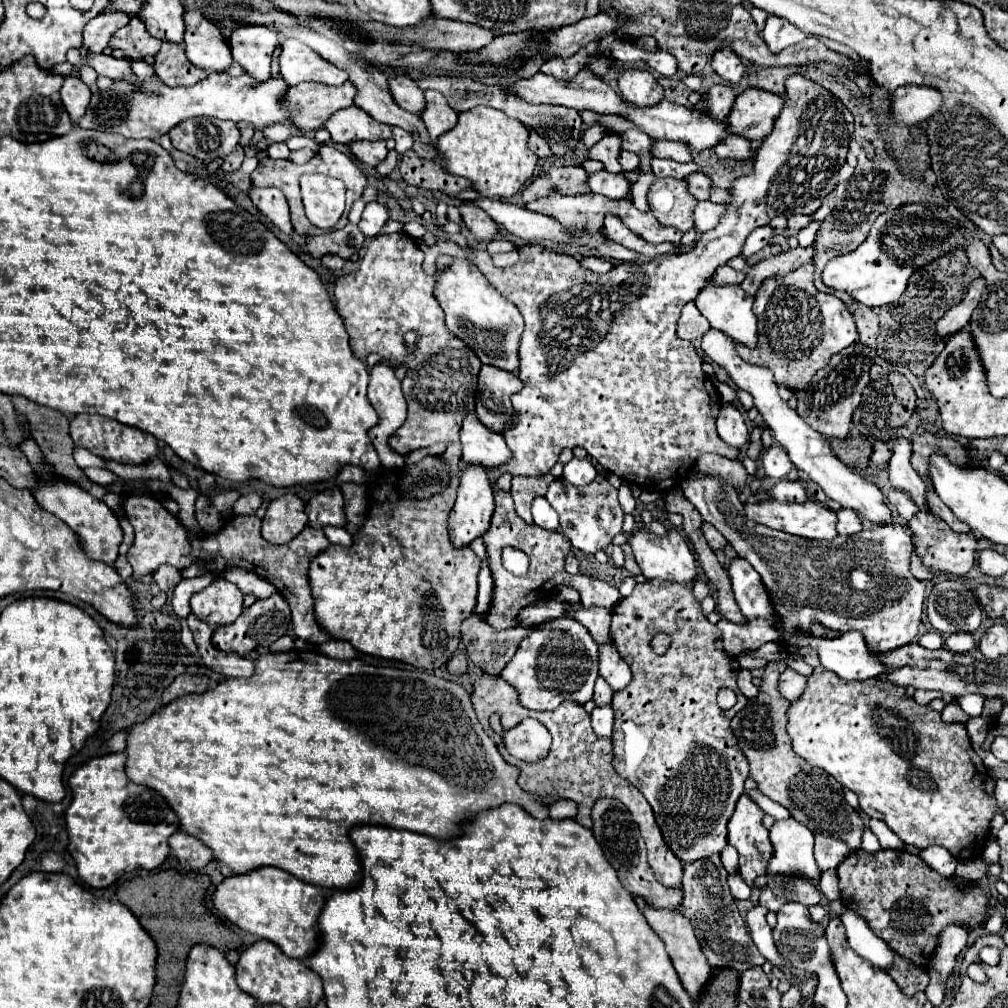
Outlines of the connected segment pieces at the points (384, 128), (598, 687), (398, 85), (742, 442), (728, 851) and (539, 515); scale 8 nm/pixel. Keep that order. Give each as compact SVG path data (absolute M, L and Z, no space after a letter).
M349 106L335 112L325 128L329 130L331 138L339 144L351 144L357 140L389 140L391 130L387 124L375 122L365 110L359 106Z
M597 678L595 682L595 694L593 694L593 702L601 708L601 706L609 706L613 698L613 690L611 686L607 686L607 682L603 678Z
M397 76L389 82L391 82L391 94L395 94L395 102L399 102L403 110L419 116L425 108L425 96L423 90L415 84L415 80L409 76Z
M729 404L721 406L721 412L717 416L717 432L725 444L735 448L745 448L749 442L749 426L743 414Z
M727 844L721 852L721 862L729 874L735 874L739 870L739 852Z
M545 496L535 498L531 510L533 510L533 520L535 520L537 526L541 526L545 530L557 530L559 516L557 516L557 512L553 510L553 506L549 504L549 500Z

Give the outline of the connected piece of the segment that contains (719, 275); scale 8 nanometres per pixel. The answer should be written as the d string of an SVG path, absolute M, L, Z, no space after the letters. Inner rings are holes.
M719 266L715 276L713 276L713 282L717 284L741 284L745 278L745 272L741 270L733 270L729 266Z

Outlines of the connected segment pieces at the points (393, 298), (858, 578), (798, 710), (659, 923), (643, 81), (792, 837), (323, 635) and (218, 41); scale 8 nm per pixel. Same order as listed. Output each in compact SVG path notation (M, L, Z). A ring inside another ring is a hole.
M405 232L395 234L379 234L369 238L365 246L365 254L359 262L359 268L353 270L347 276L337 278L335 282L335 308L337 314L343 318L343 324L349 332L349 344L351 352L365 360L369 354L379 354L389 364L401 364L407 368L407 376L403 378L403 394L407 400L407 420L405 424L389 438L389 446L393 446L399 454L409 454L417 448L429 448L433 444L453 444L459 442L459 430L461 422L467 414L475 414L475 390L479 380L481 362L477 354L467 348L467 344L451 334L445 326L445 314L439 306L433 290L439 280L439 274L451 266L451 256L439 256L437 258L437 270L435 274L423 272L423 250L419 244ZM407 332L417 332L417 342L413 344L413 350L409 350L407 342L403 340Z
M690 475L681 484L681 489L685 497L701 512L703 520L713 524L731 542L735 552L761 574L763 584L767 586L771 600L775 602L775 608L779 610L779 614L783 614L785 632L793 628L803 628L809 632L811 622L821 622L825 628L837 632L859 630L873 650L899 648L917 638L927 586L911 574L909 556L913 552L913 542L899 522L895 522L895 526L861 530L853 536L837 536L833 540L805 540L747 520L739 494L731 490L731 486L727 486L723 480Z
M817 666L813 670L813 674L809 676L809 684L805 688L805 692L795 700L791 702L789 710L787 710L787 734L793 742L793 750L795 754L799 754L805 762L809 762L811 766L815 768L823 768L827 774L831 774L837 782L841 782L845 788L853 790L857 796L859 796L859 806L865 814L869 814L871 818L879 818L883 820L905 844L911 844L911 846L917 846L919 850L925 850L929 846L943 846L947 848L957 860L969 860L969 858L975 858L983 852L985 848L985 842L989 838L989 820L999 812L997 808L997 802L995 798L989 798L981 784L983 780L987 778L985 776L985 766L981 762L981 758L975 754L973 746L971 746L971 740L969 740L969 734L965 730L965 724L947 724L941 720L941 714L931 710L929 706L921 706L917 704L913 698L909 698L905 694L905 688L899 688L899 686L891 686L891 682L885 682L885 680L879 680L879 678L869 678L869 680L843 680L839 678L835 672L829 672L829 670L823 670L823 666Z
M647 906L643 910L643 916L647 918L649 926L655 930L655 934L663 940L665 944L665 950L677 970L677 976L683 984L683 988L687 990L687 994L695 1000L699 996L699 992L703 990L703 986L707 984L707 980L711 978L711 972L713 968L709 966L707 958L703 956L701 952L701 946L699 946L699 940L695 938L695 932L693 932L693 926L691 922L687 922L687 918L683 918L683 914L675 914L671 910L663 910L663 908L653 908L653 906Z
M629 70L621 74L619 94L635 108L651 108L665 98L663 86L647 70Z
M793 818L775 822L769 830L773 856L767 866L765 878L773 876L799 876L815 882L821 878L821 868L813 858L813 832Z
M129 494L125 496L123 508L127 512L129 522L135 528L135 542L127 552L127 560L133 568L135 580L141 580L143 576L153 574L161 564L171 564L183 570L193 560L203 560L209 570L217 570L217 572L225 572L231 566L239 566L265 578L277 588L279 594L283 594L283 598L291 606L291 624L297 638L309 640L313 644L323 644L331 640L331 636L321 628L321 624L315 618L313 598L311 598L309 578L307 578L309 562L329 546L329 540L325 538L323 530L307 526L291 542L277 546L277 544L267 542L261 536L261 524L257 516L235 516L229 522L225 522L219 534L205 534L203 538L189 540L183 524L171 512L167 512L163 504L151 494L139 494L139 496Z
M187 10L185 18L187 18L185 30L187 58L207 72L229 72L233 58L221 30L207 18L203 18L201 12Z

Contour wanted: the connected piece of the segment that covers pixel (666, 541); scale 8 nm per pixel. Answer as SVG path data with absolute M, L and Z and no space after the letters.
M637 530L629 536L629 544L633 548L635 560L645 578L659 578L659 580L669 580L669 582L679 582L679 584L689 584L697 580L697 560L679 532L671 530L667 532L667 536L657 536L645 530Z

